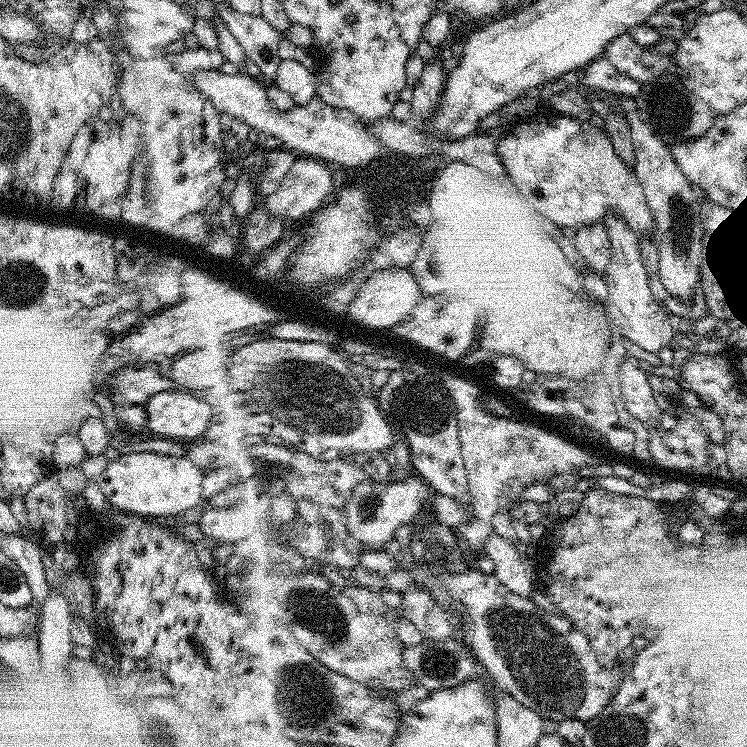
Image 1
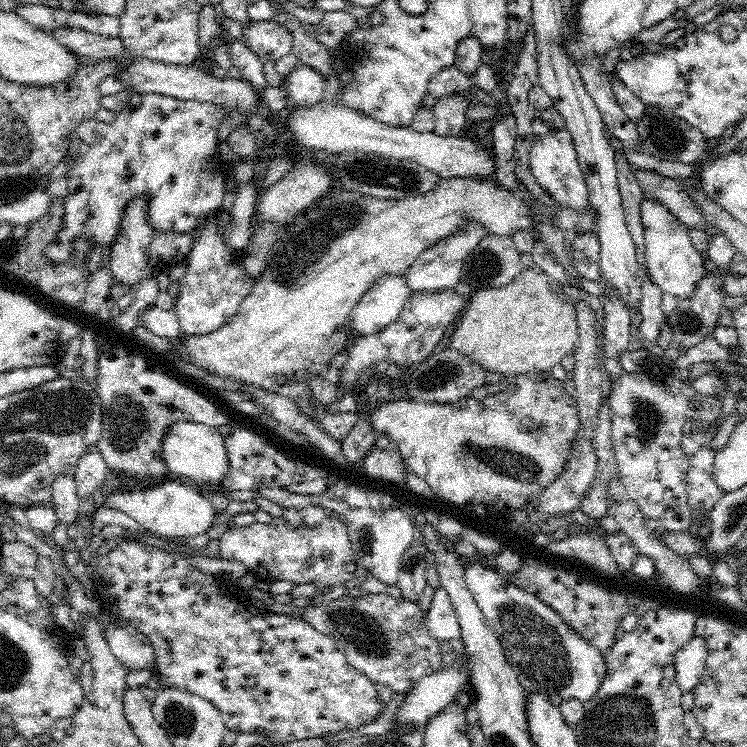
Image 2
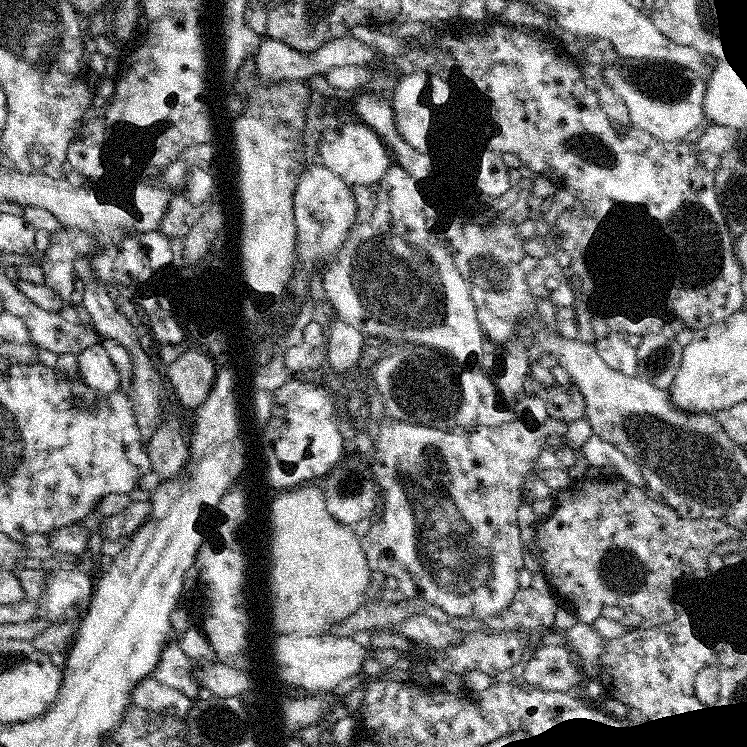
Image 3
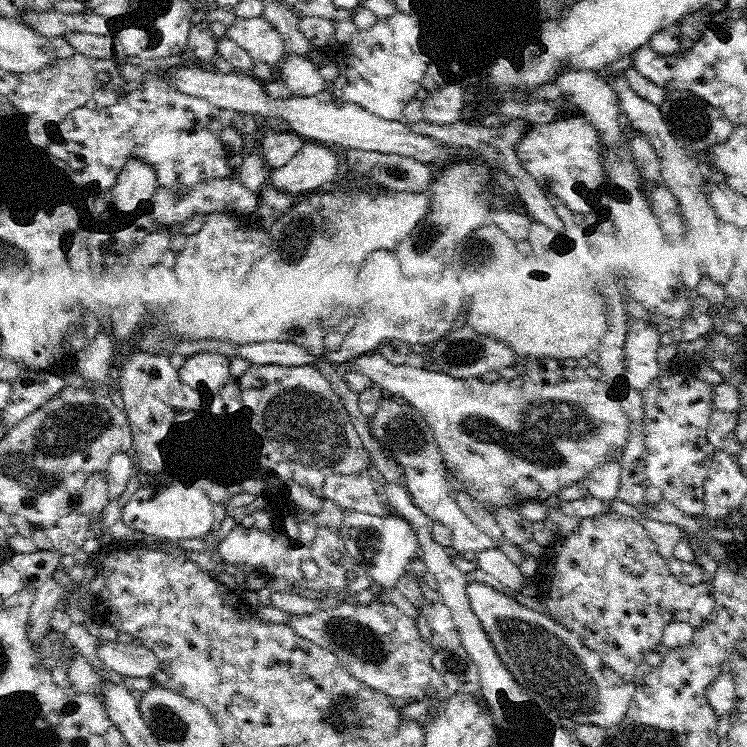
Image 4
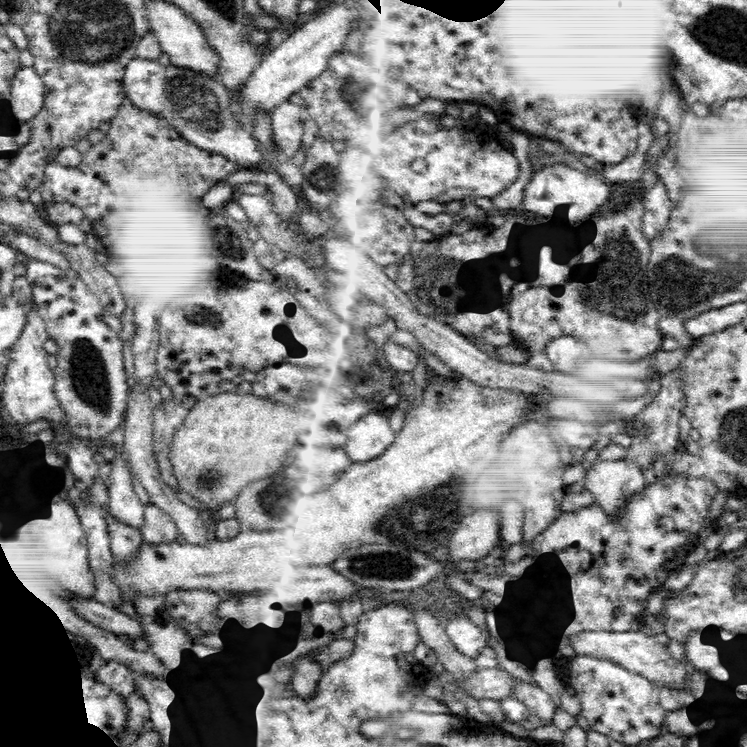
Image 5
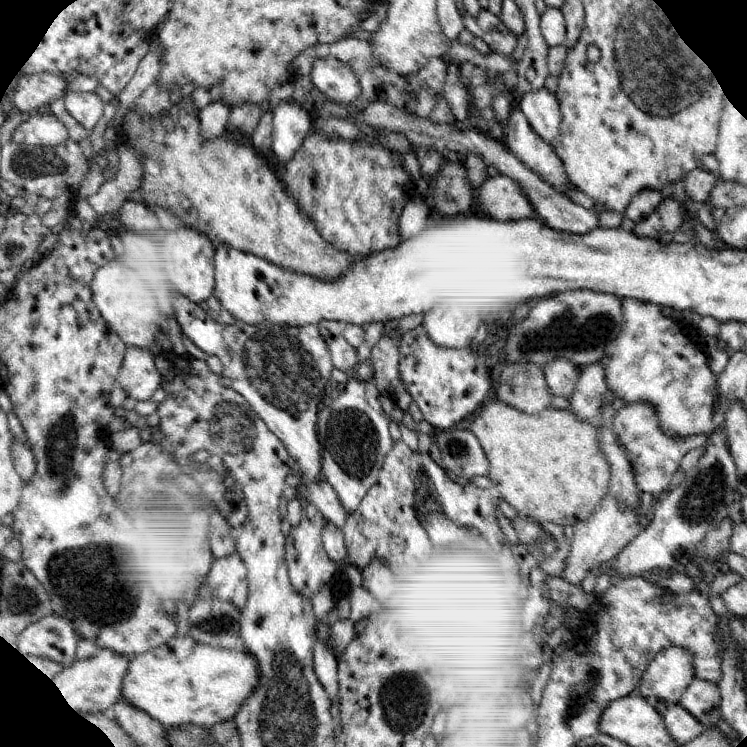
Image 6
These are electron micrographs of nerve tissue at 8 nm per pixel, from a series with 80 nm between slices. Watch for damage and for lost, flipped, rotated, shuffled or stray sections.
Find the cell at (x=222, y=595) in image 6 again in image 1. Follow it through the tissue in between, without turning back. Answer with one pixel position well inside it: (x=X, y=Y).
(x=425, y=612)

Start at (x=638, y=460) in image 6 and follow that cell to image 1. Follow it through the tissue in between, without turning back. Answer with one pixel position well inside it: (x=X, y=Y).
(x=595, y=248)

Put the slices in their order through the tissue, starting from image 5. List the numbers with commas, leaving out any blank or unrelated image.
5, 2, 4, 1, 3, 6

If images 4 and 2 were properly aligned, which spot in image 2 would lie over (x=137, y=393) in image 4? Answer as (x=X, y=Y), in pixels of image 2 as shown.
(x=119, y=385)

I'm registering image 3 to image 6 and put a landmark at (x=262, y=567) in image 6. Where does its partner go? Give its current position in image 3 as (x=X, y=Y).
(x=594, y=367)

